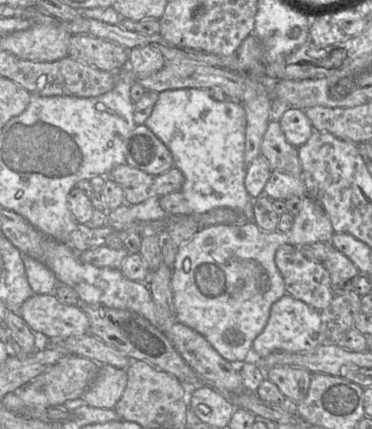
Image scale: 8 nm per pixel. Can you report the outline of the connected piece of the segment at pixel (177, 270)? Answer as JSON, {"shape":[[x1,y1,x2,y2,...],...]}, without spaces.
{"shape":[[308,195,301,199,301,208,294,217,291,229,285,233,265,232,254,221,203,227,178,249,171,278,177,320,203,335,232,364,249,361,253,342,267,325,272,305,287,293,283,277,275,263,278,248,284,244,300,246,316,242,330,243,334,235,328,215]]}

